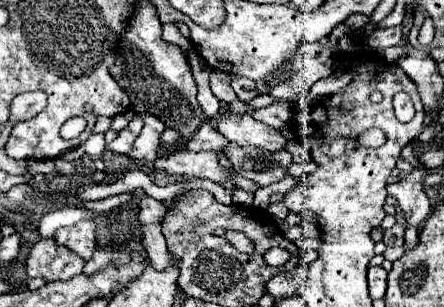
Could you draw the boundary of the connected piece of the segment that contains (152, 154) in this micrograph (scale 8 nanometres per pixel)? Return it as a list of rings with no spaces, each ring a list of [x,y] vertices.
[[[141,112],[139,114],[143,118],[143,130],[141,134],[137,136],[133,148],[127,152],[127,156],[133,160],[133,162],[141,162],[141,164],[151,164],[155,162],[155,158],[159,156],[159,146],[161,146],[161,134],[167,126],[163,126],[163,122],[151,114],[145,114]]]

